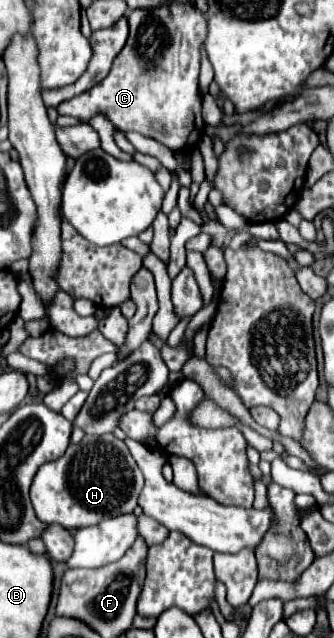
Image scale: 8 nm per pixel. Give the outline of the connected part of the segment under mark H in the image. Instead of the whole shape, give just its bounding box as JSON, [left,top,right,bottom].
[31,434,143,528]

